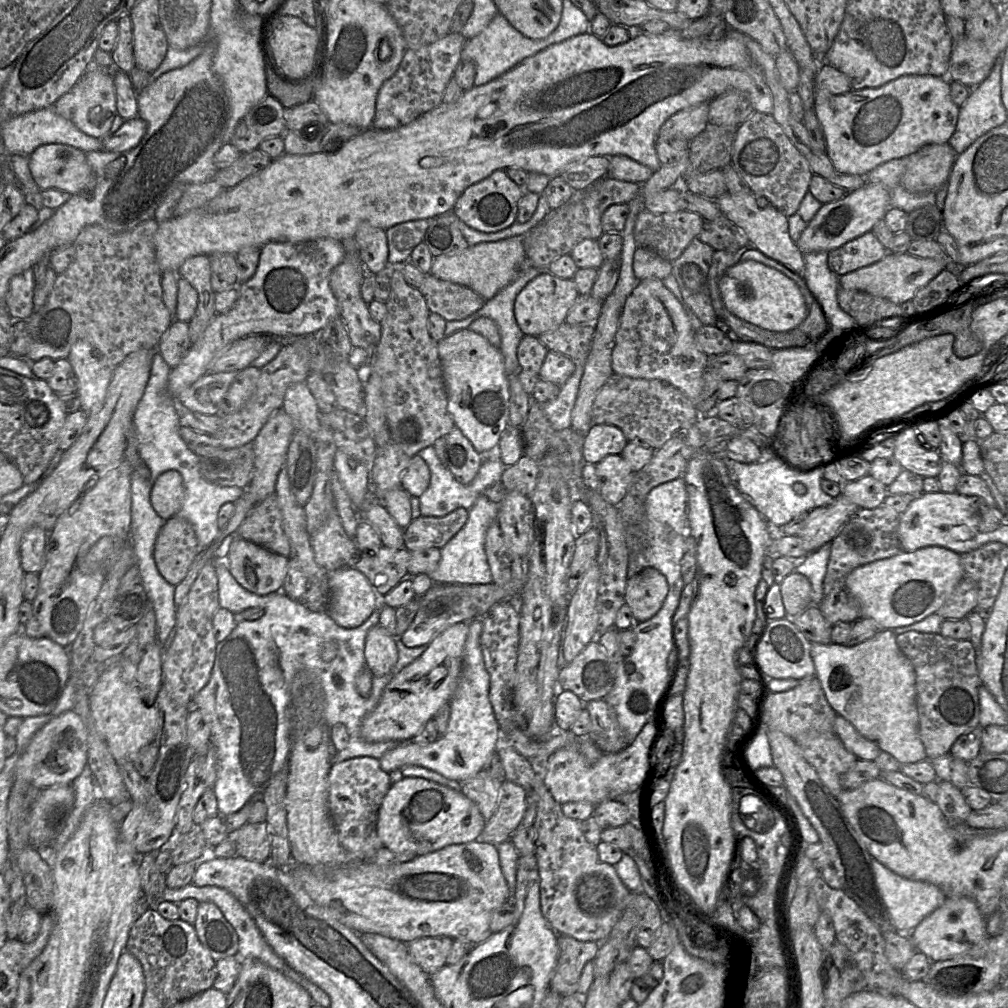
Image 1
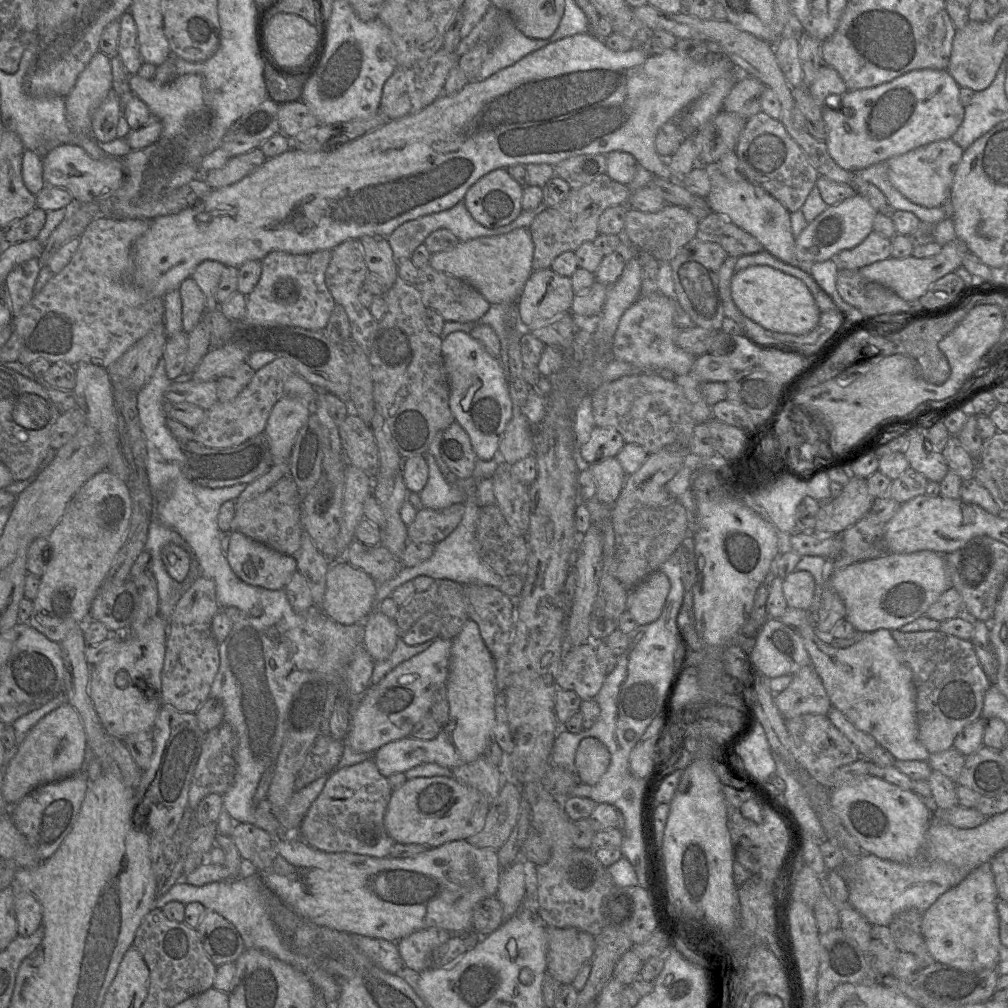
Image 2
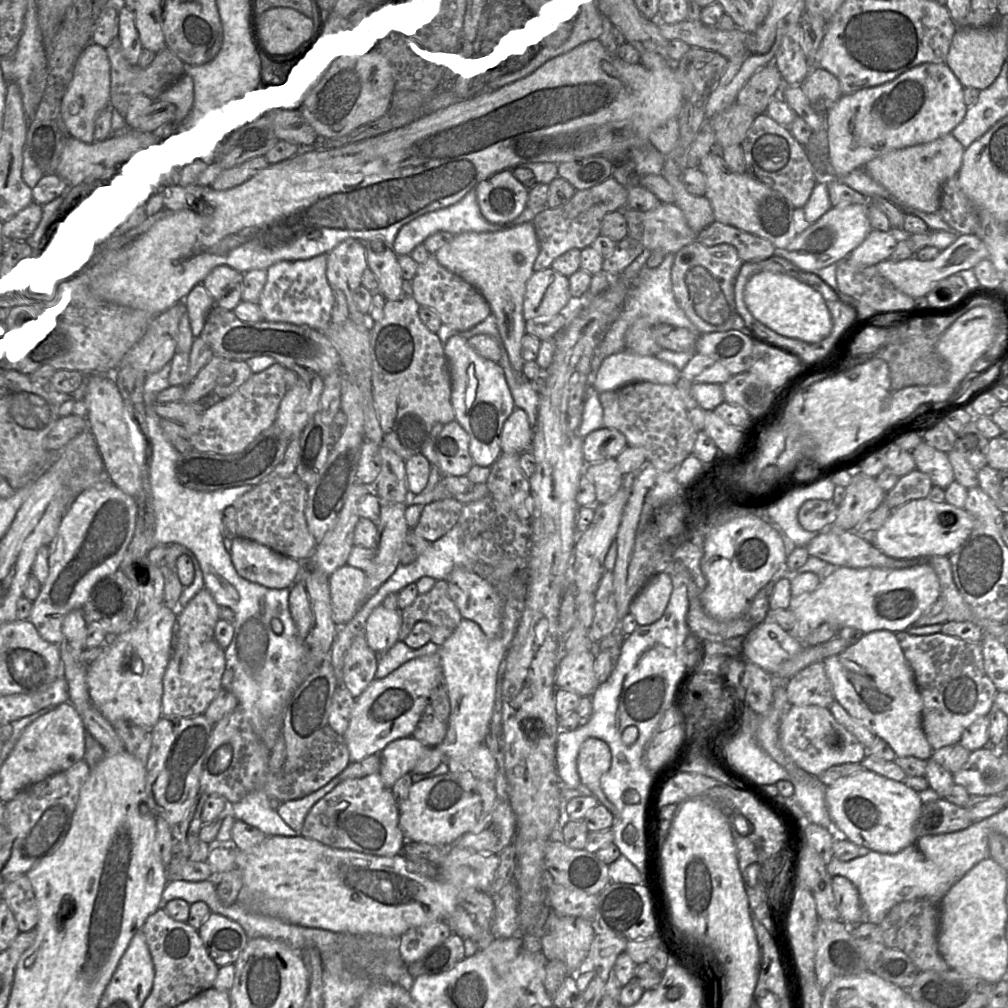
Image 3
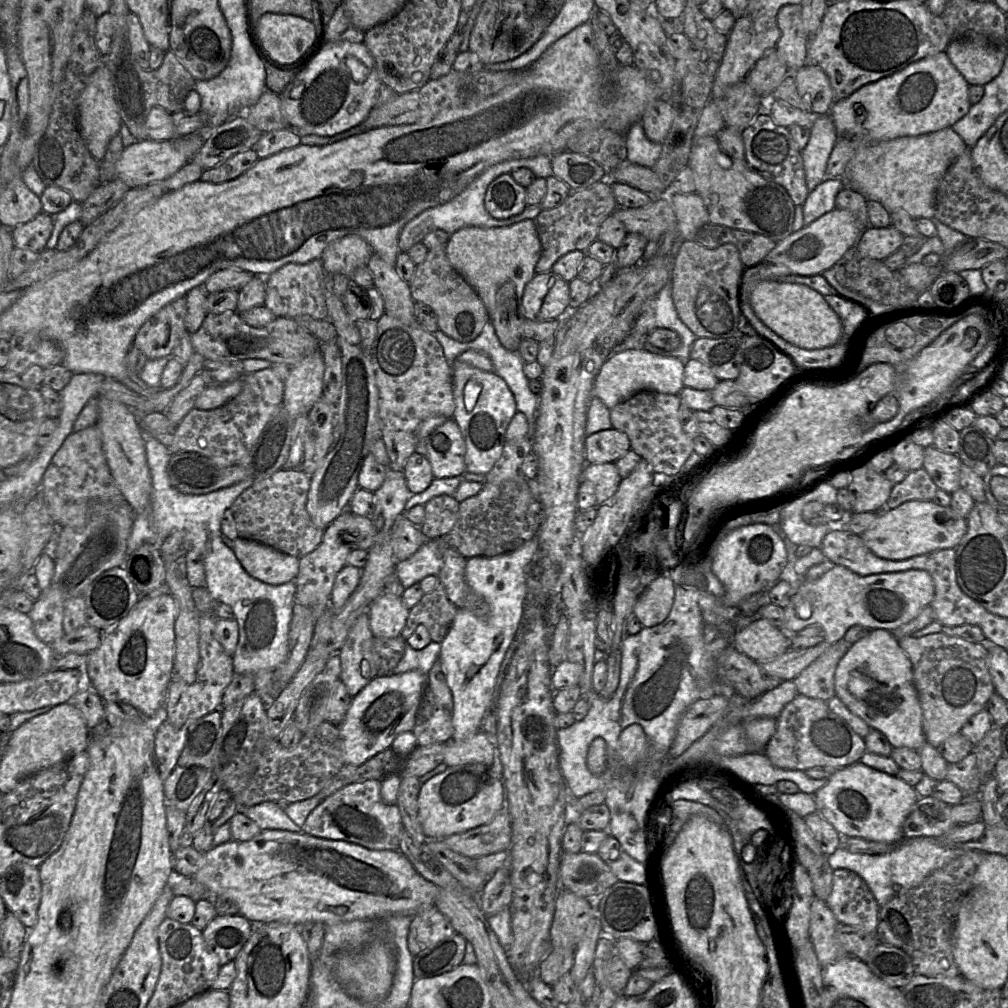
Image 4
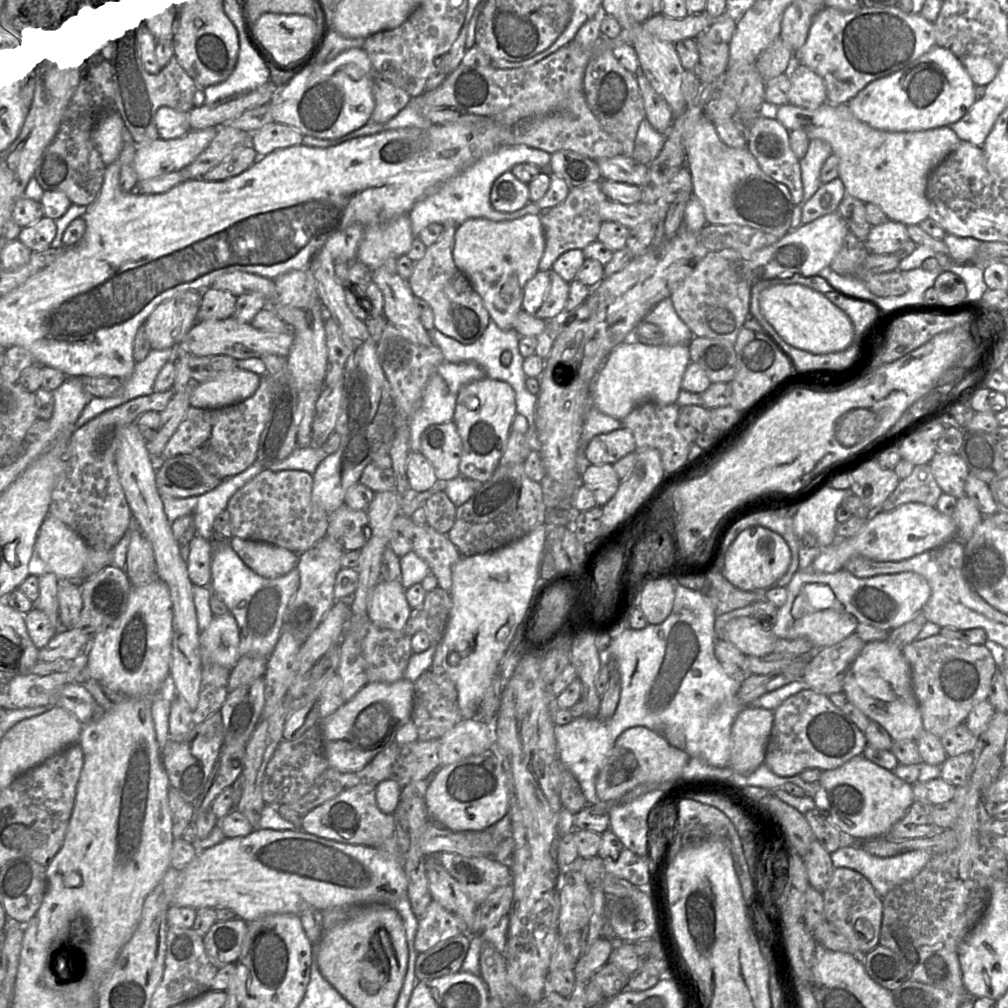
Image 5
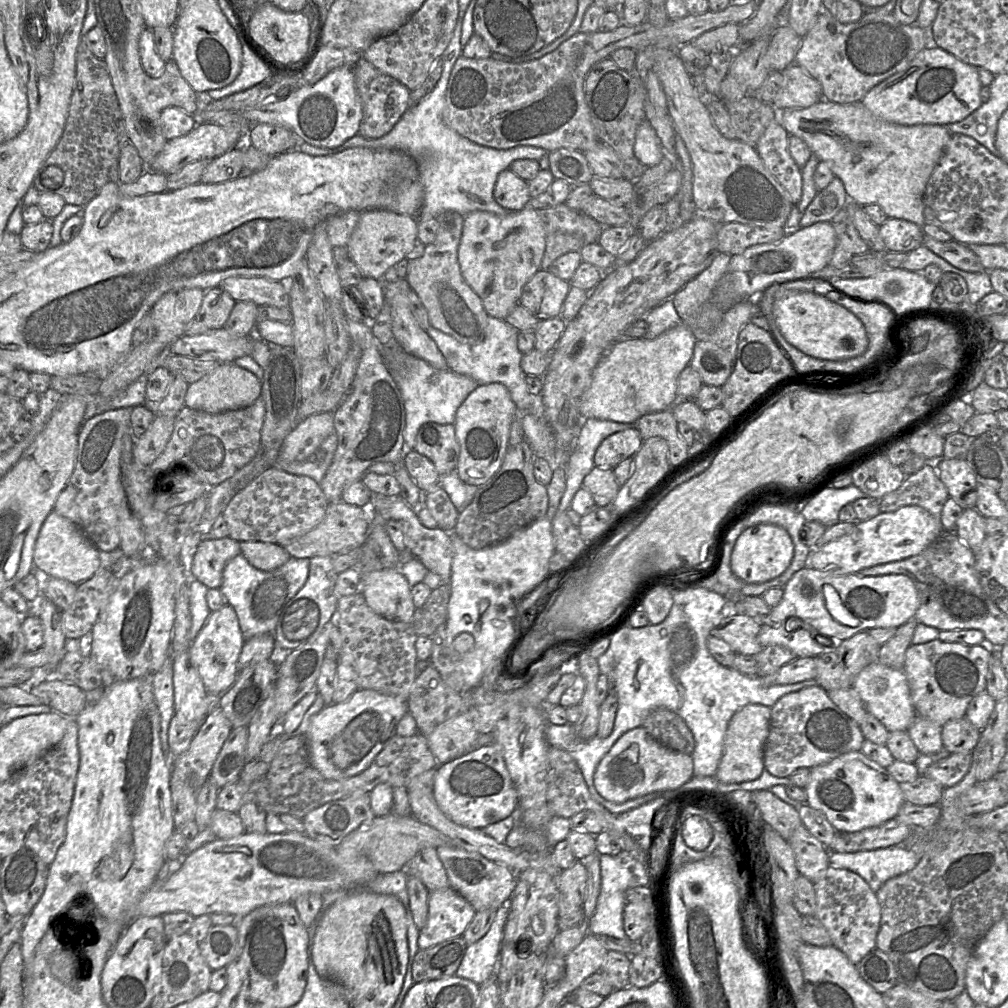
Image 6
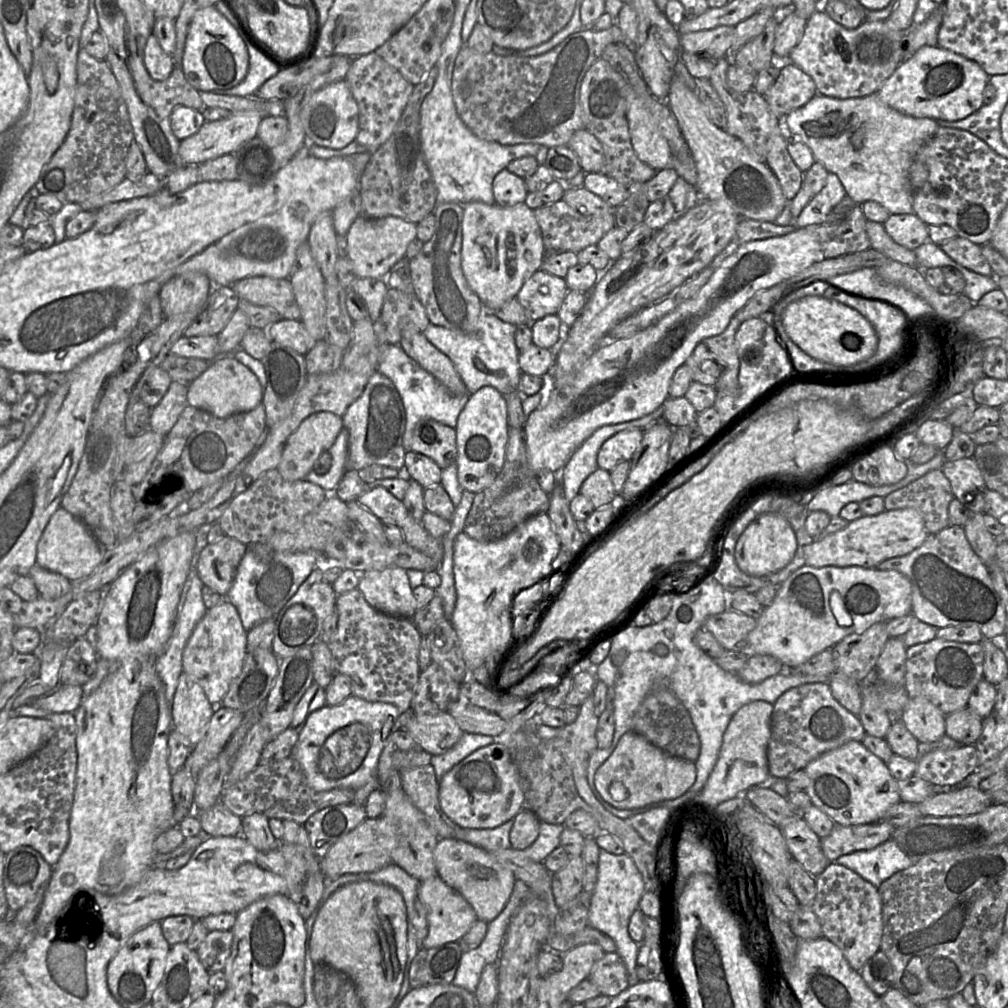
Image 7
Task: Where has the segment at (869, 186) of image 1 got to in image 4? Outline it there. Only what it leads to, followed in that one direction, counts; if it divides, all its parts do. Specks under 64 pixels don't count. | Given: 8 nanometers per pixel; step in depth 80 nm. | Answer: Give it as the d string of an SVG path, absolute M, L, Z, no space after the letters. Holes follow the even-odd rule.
M833 209L782 241L776 242L764 261L772 265L785 266L793 274L800 276L822 274L833 268L843 255L857 244L863 230L850 212Z

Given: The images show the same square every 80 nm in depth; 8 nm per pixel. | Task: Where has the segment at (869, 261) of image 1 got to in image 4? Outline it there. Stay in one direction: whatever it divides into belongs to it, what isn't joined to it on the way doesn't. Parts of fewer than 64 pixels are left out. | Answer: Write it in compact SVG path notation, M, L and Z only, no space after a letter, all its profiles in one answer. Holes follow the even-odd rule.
M892 225L886 228L867 227L855 246L861 255L883 261L900 249L904 237Z

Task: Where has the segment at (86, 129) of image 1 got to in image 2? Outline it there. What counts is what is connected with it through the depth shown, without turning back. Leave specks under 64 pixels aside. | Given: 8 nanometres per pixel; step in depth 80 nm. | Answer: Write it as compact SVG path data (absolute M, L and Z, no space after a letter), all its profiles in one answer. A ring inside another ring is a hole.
M113 89L92 114L93 137L97 142L109 142L117 138L117 125L122 115L122 105Z

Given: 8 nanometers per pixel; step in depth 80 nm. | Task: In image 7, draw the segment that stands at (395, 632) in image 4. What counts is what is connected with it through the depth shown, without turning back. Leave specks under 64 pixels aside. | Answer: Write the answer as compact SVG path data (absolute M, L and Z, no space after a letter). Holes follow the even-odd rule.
M389 567L359 574L358 589L371 607L384 614L413 621L416 600L405 569Z

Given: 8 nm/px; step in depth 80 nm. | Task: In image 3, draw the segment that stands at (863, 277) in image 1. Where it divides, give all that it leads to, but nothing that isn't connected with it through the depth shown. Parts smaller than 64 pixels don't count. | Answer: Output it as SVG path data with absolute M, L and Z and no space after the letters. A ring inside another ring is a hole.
M958 235L957 239L937 257L929 261L920 261L911 257L902 261L887 259L876 265L878 272L904 294L916 298L926 296L940 280L960 271L973 269L982 260L988 259L988 249L977 235Z

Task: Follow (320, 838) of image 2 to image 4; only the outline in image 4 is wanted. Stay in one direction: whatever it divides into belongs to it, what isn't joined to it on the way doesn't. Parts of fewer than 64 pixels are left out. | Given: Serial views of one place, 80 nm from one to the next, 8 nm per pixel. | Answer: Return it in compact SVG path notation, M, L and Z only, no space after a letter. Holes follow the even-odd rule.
M367 780L339 789L310 812L302 832L322 839L357 844L369 850L398 850L400 835L404 831L402 818L396 804L388 805L381 800L380 788L381 781Z

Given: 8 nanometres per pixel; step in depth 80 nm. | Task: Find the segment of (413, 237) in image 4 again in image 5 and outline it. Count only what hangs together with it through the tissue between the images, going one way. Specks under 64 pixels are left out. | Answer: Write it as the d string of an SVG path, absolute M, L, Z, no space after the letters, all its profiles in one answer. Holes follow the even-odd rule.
M517 145L512 147L499 147L478 159L471 166L459 172L435 192L418 200L408 215L412 224L414 238L431 223L454 223L460 225L471 218L485 218L492 221L509 221L521 218L527 214L540 215L541 209L534 202L528 202L523 208L515 212L500 212L495 210L490 202L490 192L494 181L503 173L511 171L520 163L529 163L540 169L549 167L551 154L541 149Z

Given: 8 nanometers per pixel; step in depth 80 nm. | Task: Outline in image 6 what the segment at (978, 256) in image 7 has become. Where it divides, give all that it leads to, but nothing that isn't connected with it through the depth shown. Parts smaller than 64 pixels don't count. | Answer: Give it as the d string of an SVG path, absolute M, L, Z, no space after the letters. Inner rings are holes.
M925 235L922 245L960 270L967 272L985 270L977 255L966 244L955 240L941 242Z

